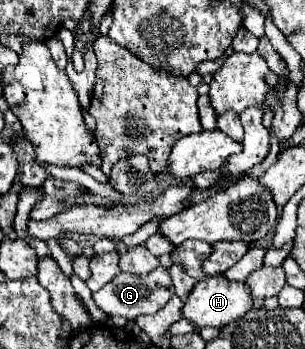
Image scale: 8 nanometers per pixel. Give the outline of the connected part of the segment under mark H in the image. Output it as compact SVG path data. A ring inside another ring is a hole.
M219 274L219 276L209 276L195 284L187 302L181 308L181 314L195 326L195 330L201 330L205 326L223 328L241 318L245 312L249 312L251 306L253 298L249 298L249 288L243 282L229 282L223 274Z

